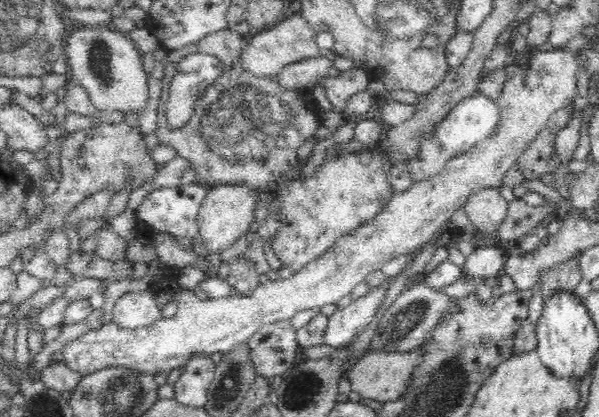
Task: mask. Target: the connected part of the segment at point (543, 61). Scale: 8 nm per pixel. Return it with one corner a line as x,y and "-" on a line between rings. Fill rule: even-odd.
561,50
553,52
536,52
527,61
527,72
537,72
541,76
541,82
537,86
523,84
521,88
504,90
503,96
497,100
501,108
501,121
493,134
481,142
448,158
440,169
414,183
401,192
396,192
382,206
382,209
369,222
359,225
351,232
339,237
333,246
329,247
324,254
317,256
301,270
294,272
287,278
275,281
267,280
261,283
250,295
209,298
200,300
189,289
175,295
173,300
178,304
173,316
157,319
152,325
142,326
135,330
119,328
116,324
108,323
99,329
93,329
83,336
68,343
62,349
65,363
73,370
84,375
91,374
94,370
109,365
121,365
126,367
137,367
141,371
155,371
169,373
179,366
184,367
193,358
209,358
215,352
227,353
230,350
247,344
248,340
262,327
275,321
292,320
295,314
312,308
321,308
327,304
336,304
345,295
352,292
357,283
363,282
365,277
374,270
381,269
389,260
400,255
412,257
421,248
421,245
429,242
437,236
448,225
448,220
455,210
467,202
471,194
478,190
489,187
499,188
502,185
505,172
518,162
519,155
529,146
529,143
539,134
539,131
547,126
547,122
553,112
567,106
572,98
577,95
576,79
578,66
574,56
-
527,92
527,102
521,102
521,94

